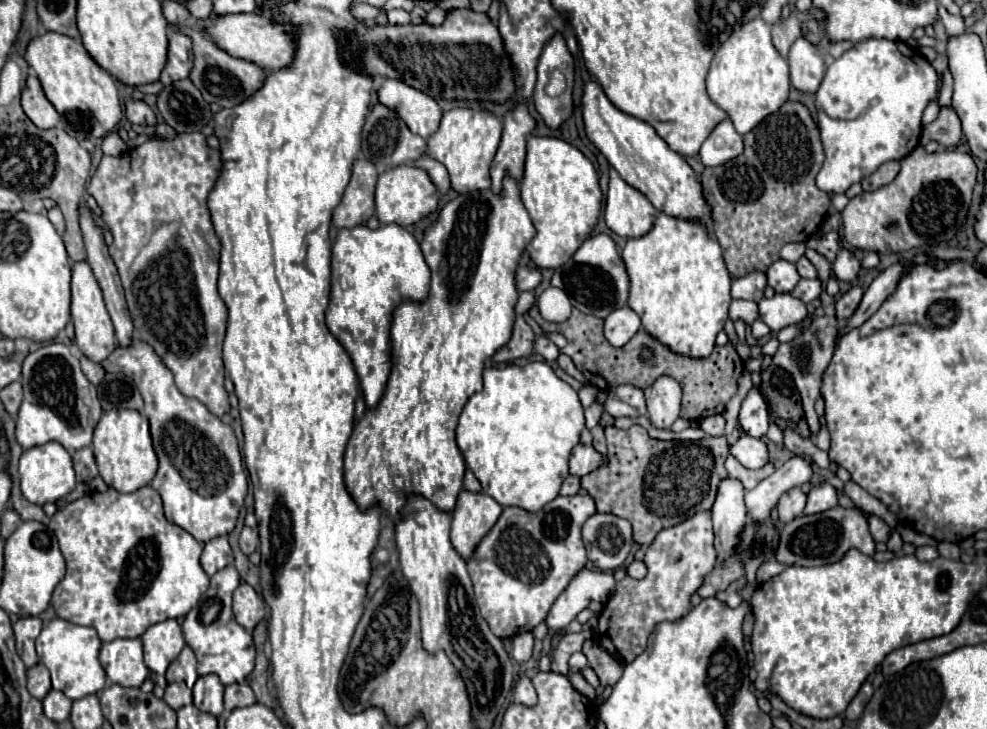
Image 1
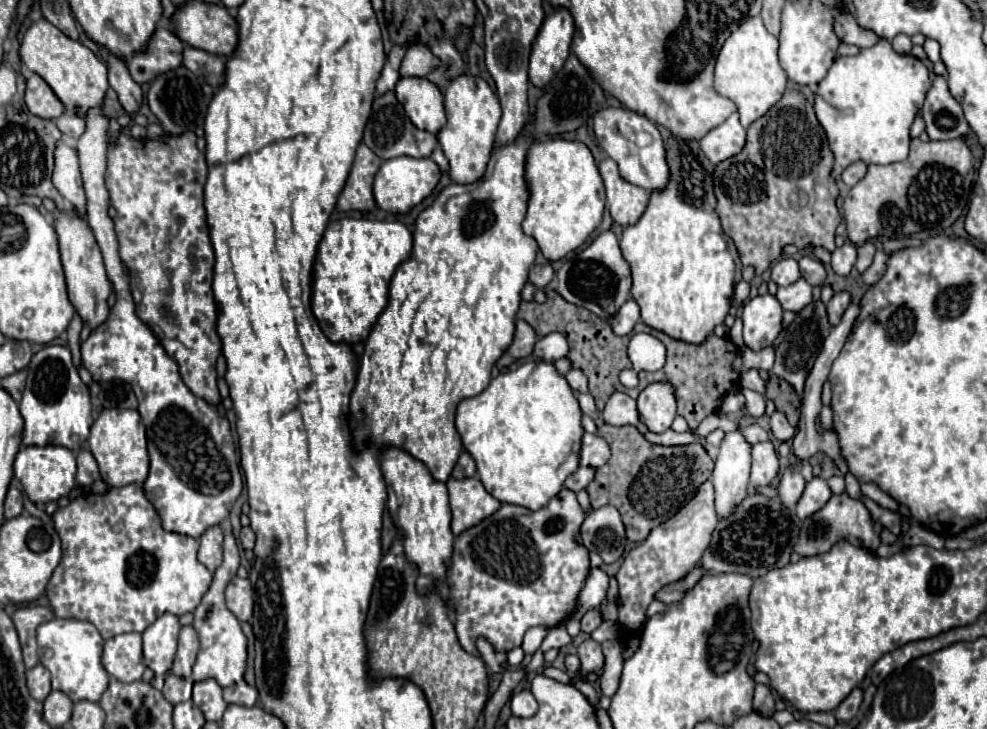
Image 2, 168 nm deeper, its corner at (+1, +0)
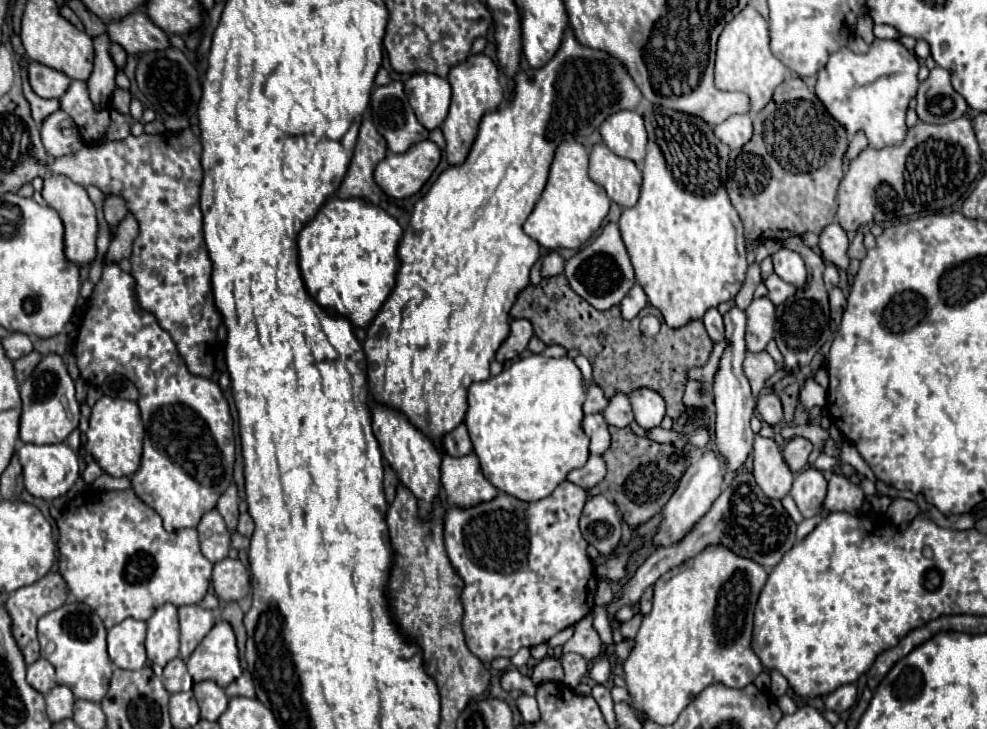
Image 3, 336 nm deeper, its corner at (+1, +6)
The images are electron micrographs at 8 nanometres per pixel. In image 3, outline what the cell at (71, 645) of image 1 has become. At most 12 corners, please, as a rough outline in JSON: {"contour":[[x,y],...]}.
{"contour":[[85,603],[39,619],[41,655],[77,699],[113,675],[107,629]]}

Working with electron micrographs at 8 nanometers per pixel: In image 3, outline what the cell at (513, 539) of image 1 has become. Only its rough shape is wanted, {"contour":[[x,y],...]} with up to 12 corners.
{"contour":[[563,481],[449,507],[465,643],[481,661],[547,643],[593,609]]}

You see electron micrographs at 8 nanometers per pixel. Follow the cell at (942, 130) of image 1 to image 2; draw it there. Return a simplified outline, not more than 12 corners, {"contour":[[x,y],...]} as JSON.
{"contour":[[935,77],[921,115],[933,141],[969,131],[945,77]]}

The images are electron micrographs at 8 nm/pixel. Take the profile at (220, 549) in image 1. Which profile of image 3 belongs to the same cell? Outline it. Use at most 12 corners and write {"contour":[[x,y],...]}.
{"contour":[[217,509],[197,525],[201,553],[217,563],[227,557],[231,535]]}

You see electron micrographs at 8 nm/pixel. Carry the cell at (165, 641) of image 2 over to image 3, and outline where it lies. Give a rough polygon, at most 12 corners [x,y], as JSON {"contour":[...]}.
{"contour":[[175,605],[147,621],[147,659],[161,667],[179,655]]}

